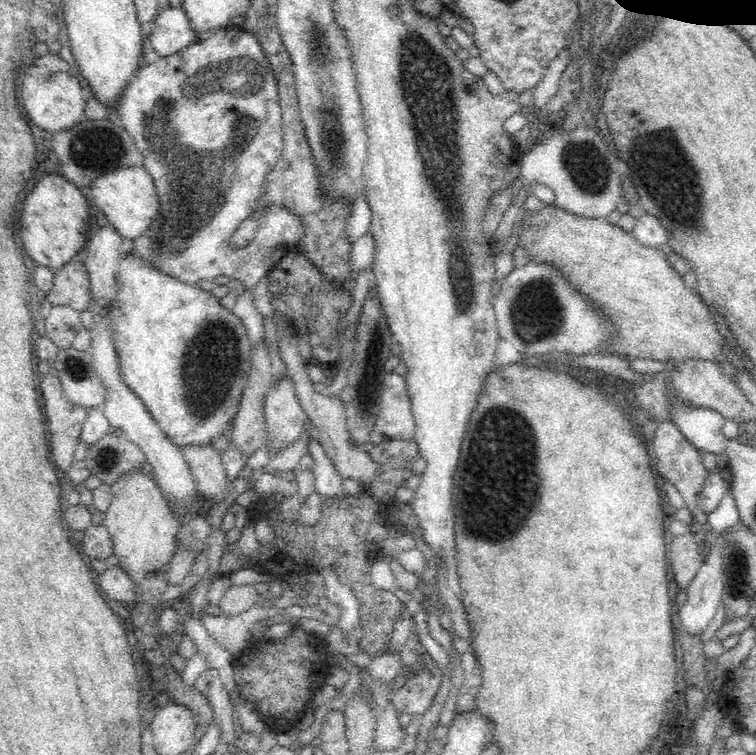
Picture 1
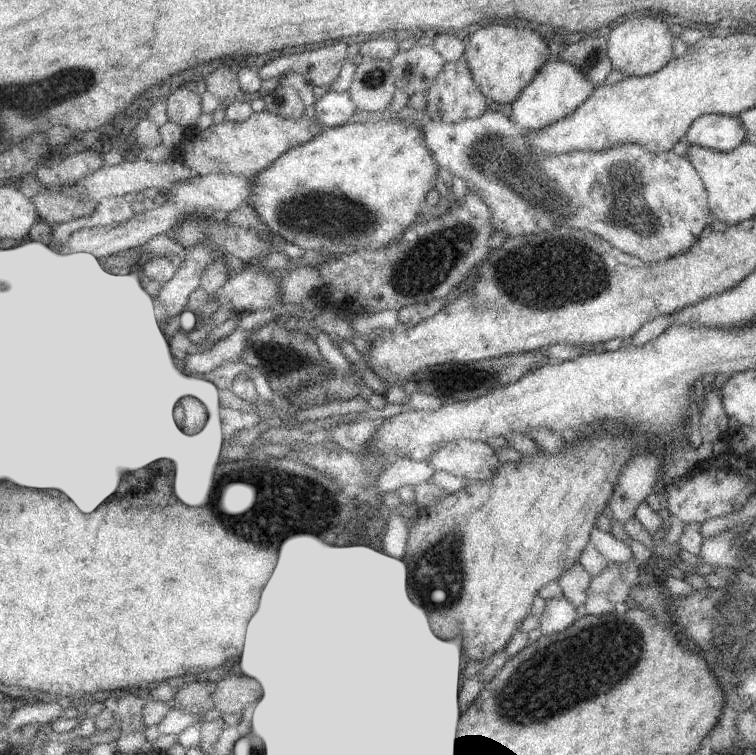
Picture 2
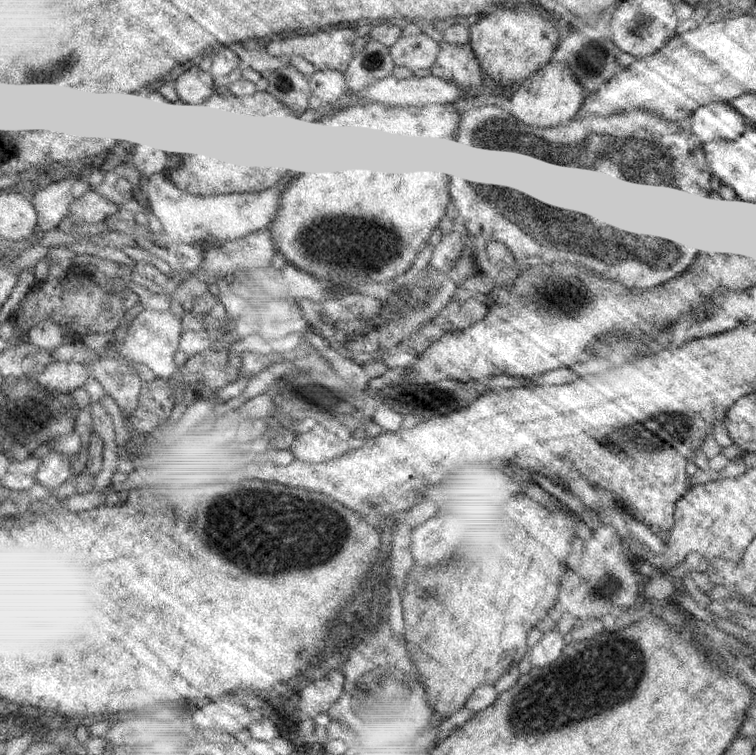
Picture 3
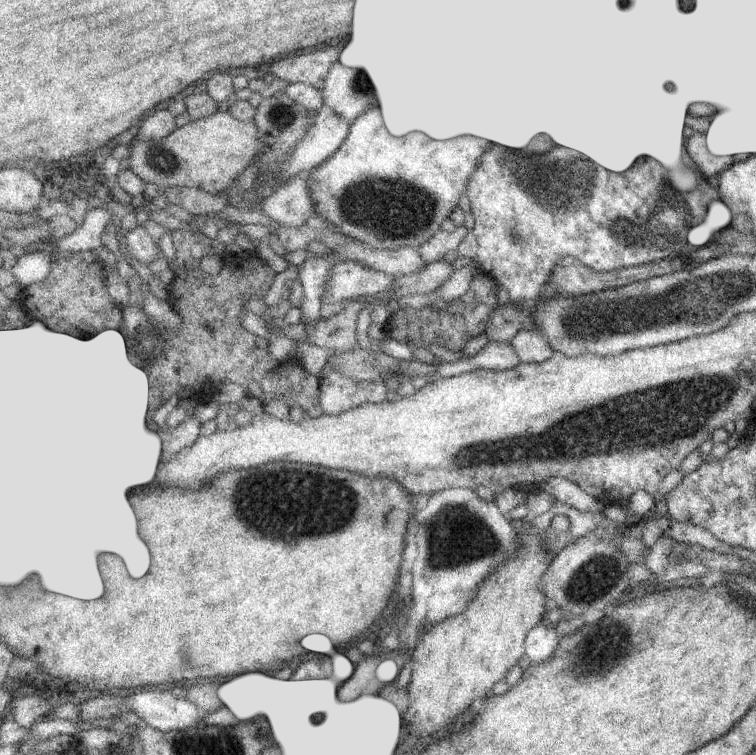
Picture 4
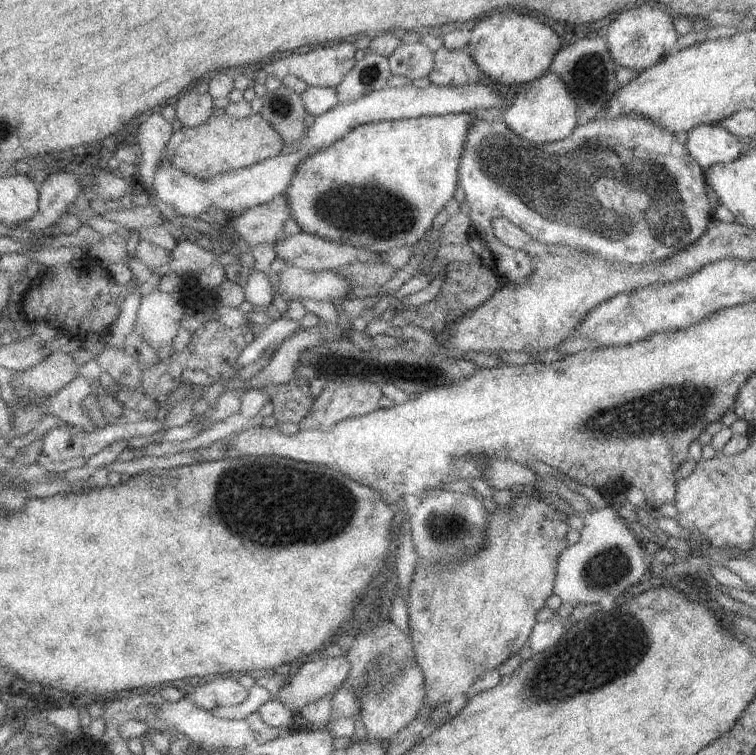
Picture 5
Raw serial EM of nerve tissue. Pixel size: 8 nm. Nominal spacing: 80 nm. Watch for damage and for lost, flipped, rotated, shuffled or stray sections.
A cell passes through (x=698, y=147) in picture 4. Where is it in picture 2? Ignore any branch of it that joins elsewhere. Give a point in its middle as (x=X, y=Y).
(x=720, y=133)

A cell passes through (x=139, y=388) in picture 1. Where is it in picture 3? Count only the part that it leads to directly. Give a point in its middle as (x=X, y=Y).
(x=367, y=212)

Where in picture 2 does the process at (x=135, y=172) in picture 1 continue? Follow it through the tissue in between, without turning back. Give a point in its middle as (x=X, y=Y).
(x=558, y=90)

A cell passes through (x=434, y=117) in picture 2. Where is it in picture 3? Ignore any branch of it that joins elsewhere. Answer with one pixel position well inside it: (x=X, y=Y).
(x=456, y=64)

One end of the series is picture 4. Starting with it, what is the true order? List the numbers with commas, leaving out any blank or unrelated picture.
4, 1, 5, 3, 2

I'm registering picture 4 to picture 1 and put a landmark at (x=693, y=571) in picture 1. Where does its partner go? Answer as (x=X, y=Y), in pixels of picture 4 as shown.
(x=204, y=704)

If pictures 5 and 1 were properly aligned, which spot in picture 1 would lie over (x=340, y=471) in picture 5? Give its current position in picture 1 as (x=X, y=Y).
(x=469, y=421)

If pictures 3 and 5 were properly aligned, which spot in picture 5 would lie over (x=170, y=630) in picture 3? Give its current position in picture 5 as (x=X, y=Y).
(x=174, y=608)

